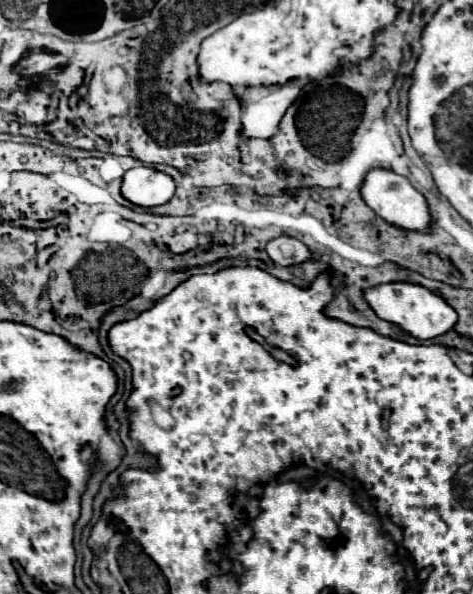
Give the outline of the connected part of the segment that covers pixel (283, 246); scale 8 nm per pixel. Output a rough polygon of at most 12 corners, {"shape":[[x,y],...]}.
{"shape":[[289,236],[267,244],[277,266],[311,260],[309,248]]}

